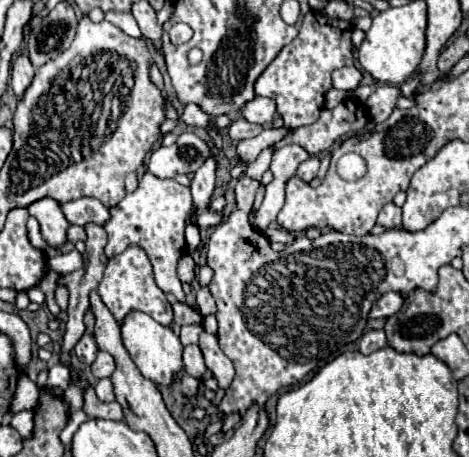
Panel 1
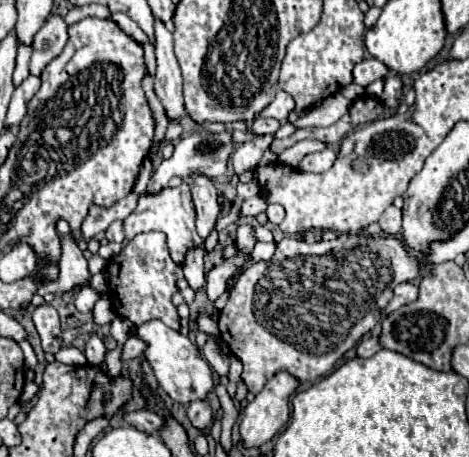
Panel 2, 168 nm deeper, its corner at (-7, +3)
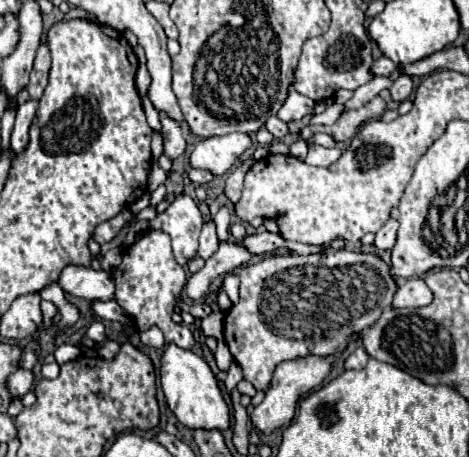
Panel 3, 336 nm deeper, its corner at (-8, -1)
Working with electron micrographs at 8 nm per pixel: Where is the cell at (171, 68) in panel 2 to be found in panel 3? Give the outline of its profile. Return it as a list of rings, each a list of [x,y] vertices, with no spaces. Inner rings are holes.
[[[160,114],[160,120],[162,120],[162,138],[164,138],[164,154],[170,158],[170,160],[176,160],[178,156],[184,154],[186,150],[186,140],[182,136],[182,128],[178,122],[170,120],[168,116]]]

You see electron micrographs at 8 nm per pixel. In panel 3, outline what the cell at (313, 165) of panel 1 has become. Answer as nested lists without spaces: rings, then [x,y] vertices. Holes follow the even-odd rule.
[[[310,144],[308,146],[306,164],[312,164],[312,166],[330,166],[332,162],[336,162],[340,158],[340,154],[342,152],[338,148],[324,148],[324,146]]]

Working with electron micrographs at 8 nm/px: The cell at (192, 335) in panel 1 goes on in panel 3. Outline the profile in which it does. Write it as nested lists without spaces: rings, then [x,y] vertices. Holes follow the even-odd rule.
[[[186,194],[176,196],[174,202],[166,208],[166,212],[150,220],[150,228],[164,230],[170,234],[172,254],[180,266],[186,266],[188,260],[196,256],[202,226],[204,226],[202,212],[198,210],[196,202]]]

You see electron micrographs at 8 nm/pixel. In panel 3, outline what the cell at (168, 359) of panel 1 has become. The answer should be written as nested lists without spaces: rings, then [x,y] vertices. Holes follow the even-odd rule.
[[[168,344],[162,356],[160,368],[160,384],[166,396],[168,408],[174,412],[178,422],[190,430],[228,430],[230,428],[230,408],[222,396],[222,390],[216,382],[214,372],[190,350]]]

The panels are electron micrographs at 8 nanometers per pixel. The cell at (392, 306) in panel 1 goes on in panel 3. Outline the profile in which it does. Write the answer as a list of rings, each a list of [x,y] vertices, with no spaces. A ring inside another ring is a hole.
[[[422,278],[406,280],[394,296],[396,308],[418,308],[418,306],[428,306],[430,302],[432,302],[432,290],[426,286]]]

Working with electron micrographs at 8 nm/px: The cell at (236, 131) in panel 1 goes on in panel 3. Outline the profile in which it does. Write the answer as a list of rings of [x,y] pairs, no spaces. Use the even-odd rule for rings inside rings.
[[[272,116],[272,118],[266,122],[266,128],[268,128],[278,140],[282,140],[282,138],[288,134],[288,124],[282,122],[278,116]]]

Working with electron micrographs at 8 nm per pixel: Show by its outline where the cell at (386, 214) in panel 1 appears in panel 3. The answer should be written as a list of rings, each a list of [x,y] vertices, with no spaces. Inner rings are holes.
[[[390,218],[378,232],[376,232],[376,240],[374,246],[378,250],[390,250],[396,244],[396,232],[398,232],[398,222],[394,218]]]

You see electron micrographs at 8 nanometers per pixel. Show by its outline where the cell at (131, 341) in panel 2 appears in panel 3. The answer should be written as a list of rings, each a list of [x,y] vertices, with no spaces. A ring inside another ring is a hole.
[[[150,328],[150,330],[142,332],[142,334],[140,334],[140,340],[142,340],[144,344],[148,344],[148,346],[154,346],[154,348],[162,348],[162,346],[166,344],[160,328]]]

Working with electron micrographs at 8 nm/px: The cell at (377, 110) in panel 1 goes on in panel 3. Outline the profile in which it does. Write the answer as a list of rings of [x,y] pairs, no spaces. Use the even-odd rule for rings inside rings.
[[[398,76],[398,78],[394,80],[392,88],[390,88],[392,100],[394,100],[394,102],[406,100],[406,98],[412,94],[412,88],[414,88],[414,84],[412,84],[412,78],[410,78],[410,76]]]

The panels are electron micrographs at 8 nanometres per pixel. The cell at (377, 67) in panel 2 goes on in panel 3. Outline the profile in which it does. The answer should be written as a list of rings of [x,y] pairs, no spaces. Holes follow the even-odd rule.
[[[382,56],[380,60],[376,60],[374,66],[372,66],[372,72],[374,72],[376,76],[392,76],[396,70],[398,70],[398,64],[392,62],[392,60],[386,58],[386,56]]]

